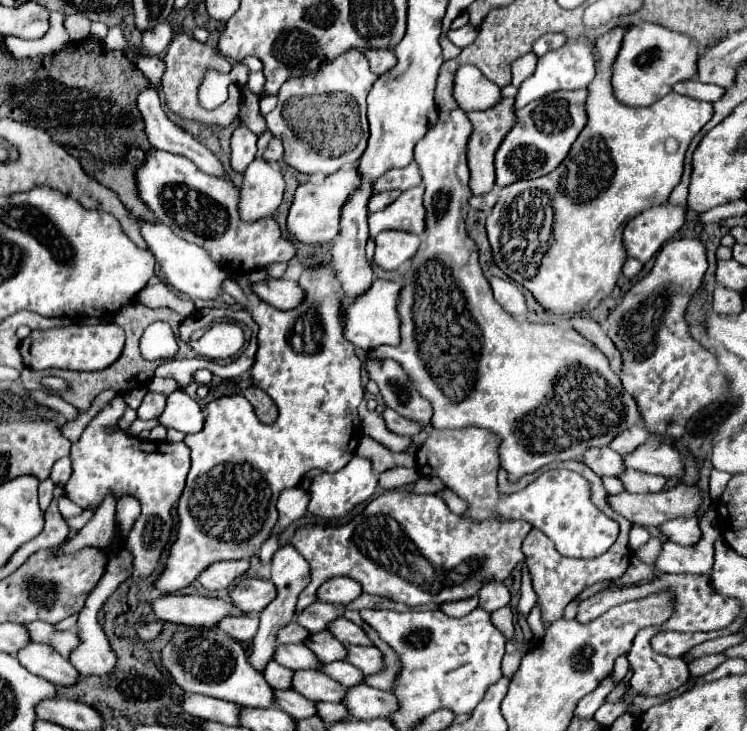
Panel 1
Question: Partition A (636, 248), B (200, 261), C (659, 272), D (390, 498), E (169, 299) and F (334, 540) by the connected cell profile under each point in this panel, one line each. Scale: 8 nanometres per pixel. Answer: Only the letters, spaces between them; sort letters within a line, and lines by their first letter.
A
B
C
D F
E

